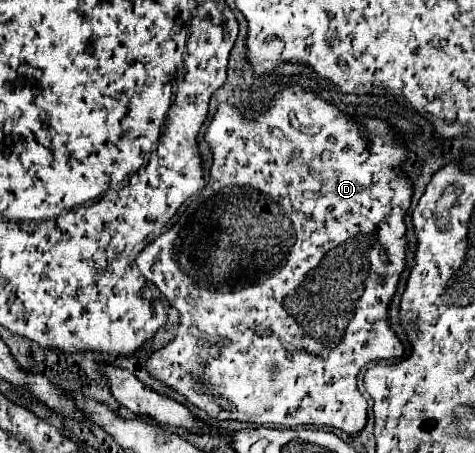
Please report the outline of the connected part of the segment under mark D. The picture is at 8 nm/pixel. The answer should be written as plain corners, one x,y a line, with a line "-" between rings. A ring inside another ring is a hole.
288,86
280,90
278,98
272,100
270,106
252,122
244,120
240,110
236,110
234,106
220,104
204,134
204,140
212,152
212,168
206,188
192,198
190,206
182,212
180,220
168,232
160,234
152,244
142,250
142,254
136,256
136,264
144,278
154,282
158,290
170,300
170,304
176,306
180,312
180,328
176,338
162,350
154,352
148,360
150,374
166,382
170,388
186,396
194,406
206,410
208,416
216,420
240,420
260,426
273,424
292,429
332,426
348,434
360,432
366,424
368,404
362,394
356,394
358,370
370,360
400,358
404,354
400,340
388,326
386,312
388,302
396,292
398,278
404,270
404,214
410,208
412,184
404,178
404,174
400,174
398,166
406,158
406,146
392,136
392,130
386,122
354,122
352,118
344,116
336,106
328,104
326,100
320,100
316,94
306,94
300,86
-
242,276
256,276
258,280
242,284

